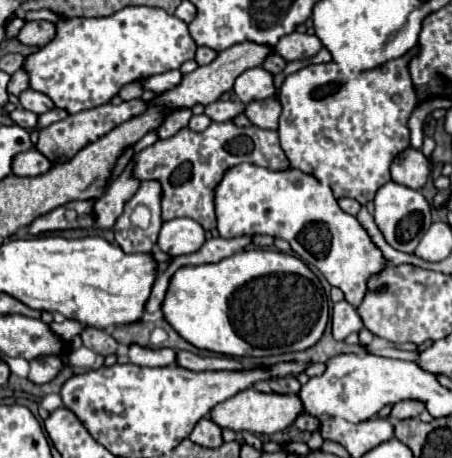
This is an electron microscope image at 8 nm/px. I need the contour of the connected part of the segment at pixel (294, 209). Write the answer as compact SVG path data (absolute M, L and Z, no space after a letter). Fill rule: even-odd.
M256 165L232 167L216 187L216 217L220 237L238 235L272 235L286 239L294 253L306 263L318 267L326 281L340 287L346 301L354 307L360 305L368 291L366 281L370 275L386 267L380 249L370 241L356 217L346 215L328 185L320 185L314 177L298 169L268 171Z

